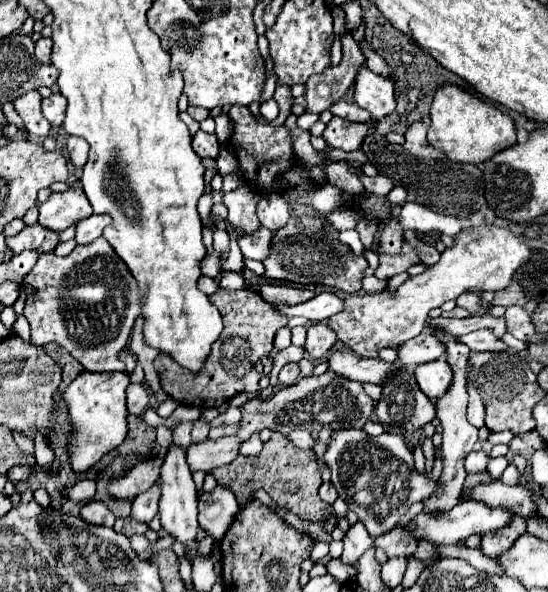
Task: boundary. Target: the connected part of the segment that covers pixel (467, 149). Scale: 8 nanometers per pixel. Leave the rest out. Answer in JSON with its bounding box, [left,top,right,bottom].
[429,86,515,164]

